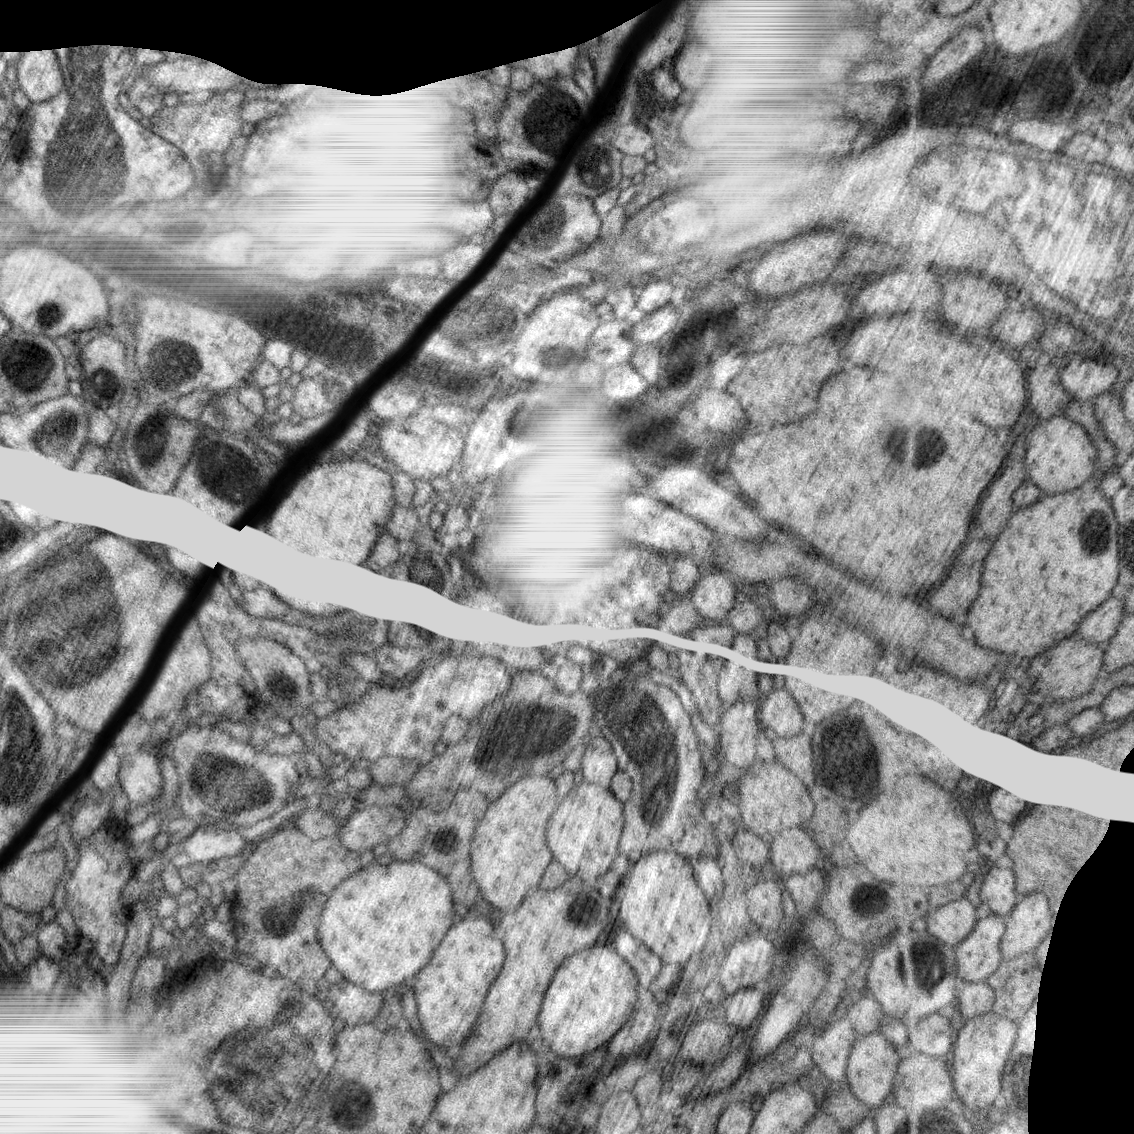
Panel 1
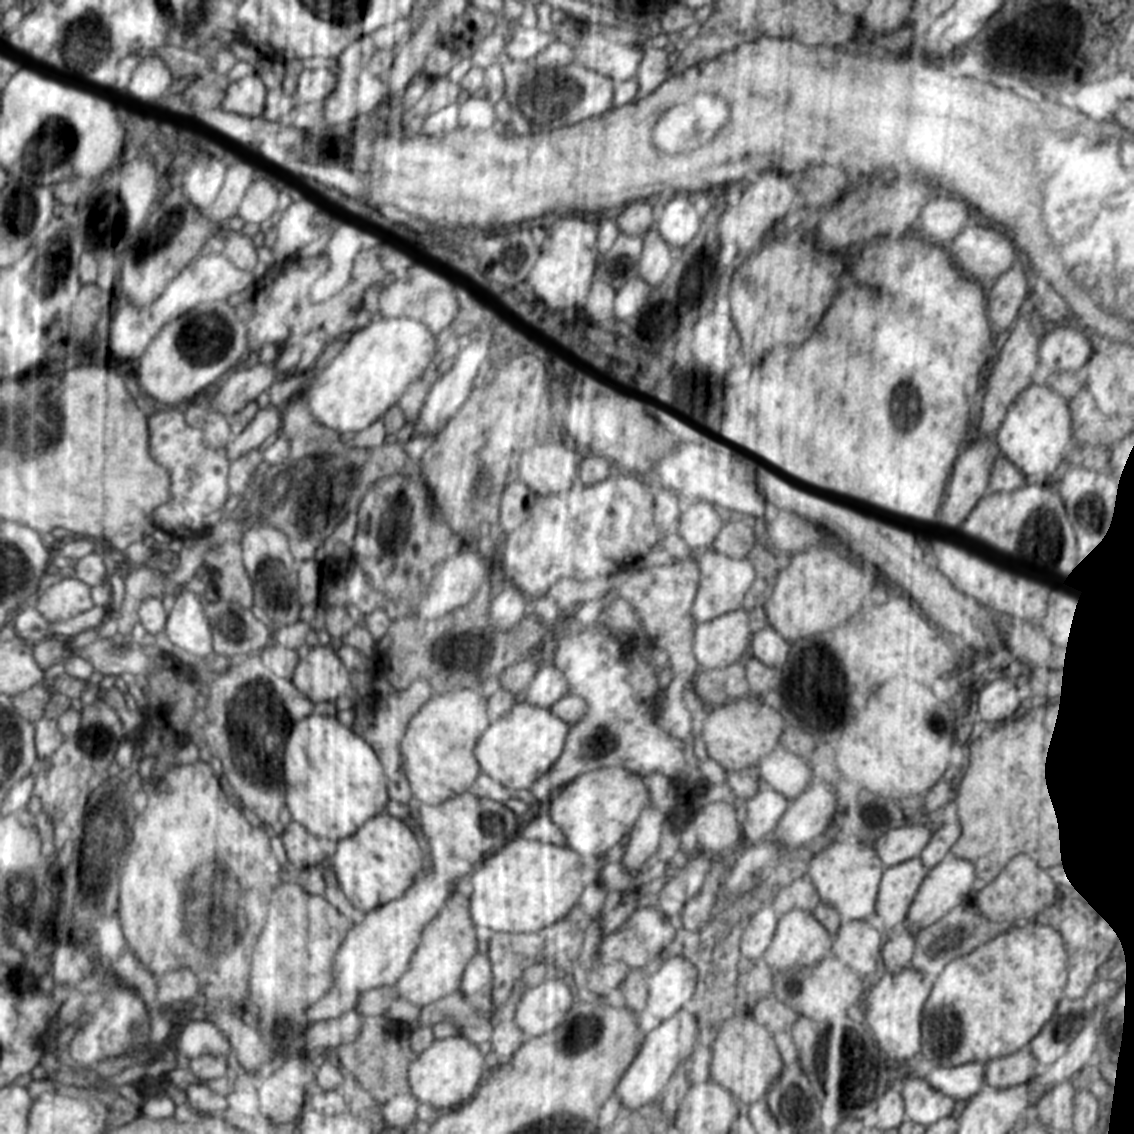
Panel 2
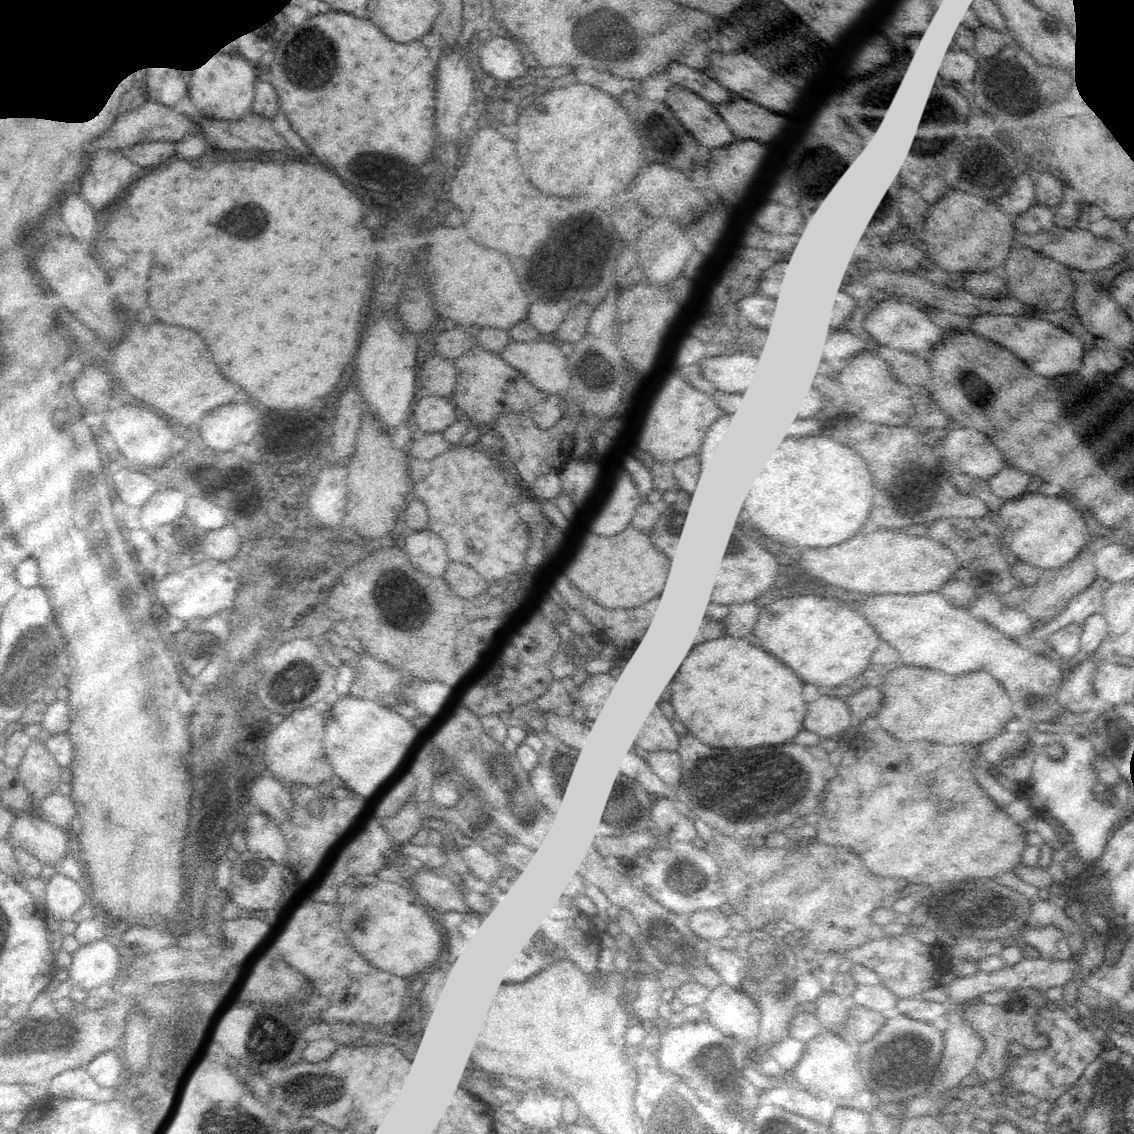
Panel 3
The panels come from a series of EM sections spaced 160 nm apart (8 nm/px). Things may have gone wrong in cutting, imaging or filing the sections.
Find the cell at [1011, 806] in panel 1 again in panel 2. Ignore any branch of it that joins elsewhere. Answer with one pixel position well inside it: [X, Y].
[1003, 698]

